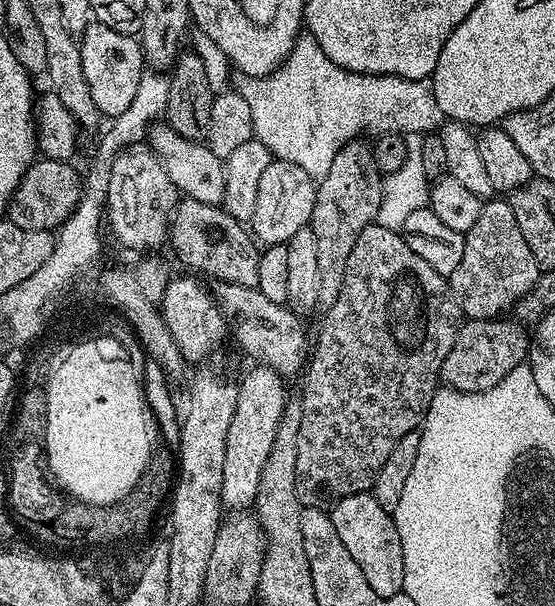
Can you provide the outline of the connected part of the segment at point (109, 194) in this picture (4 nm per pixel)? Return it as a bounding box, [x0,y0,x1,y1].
[104,145,180,253]

